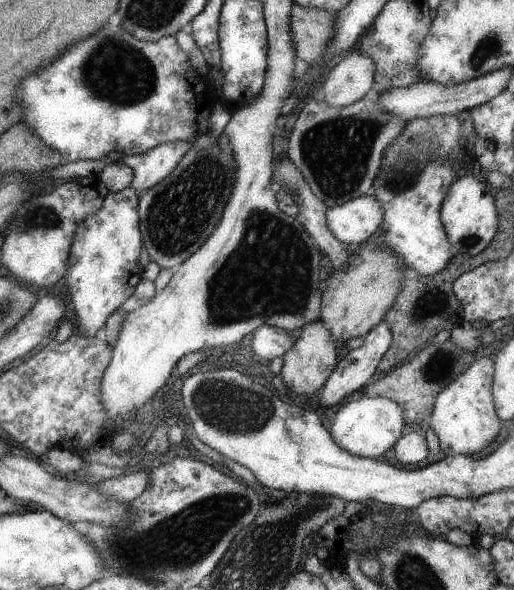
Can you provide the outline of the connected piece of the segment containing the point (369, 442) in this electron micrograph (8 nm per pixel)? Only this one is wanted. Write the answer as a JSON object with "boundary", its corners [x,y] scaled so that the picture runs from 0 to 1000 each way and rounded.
{"boundary":[[[702,668],[698,676],[683,678],[660,692],[642,731],[652,749],[675,761],[675,766],[700,775],[739,778],[741,769],[757,763],[784,739],[788,710],[784,686],[772,680],[753,673],[722,673]]]}

